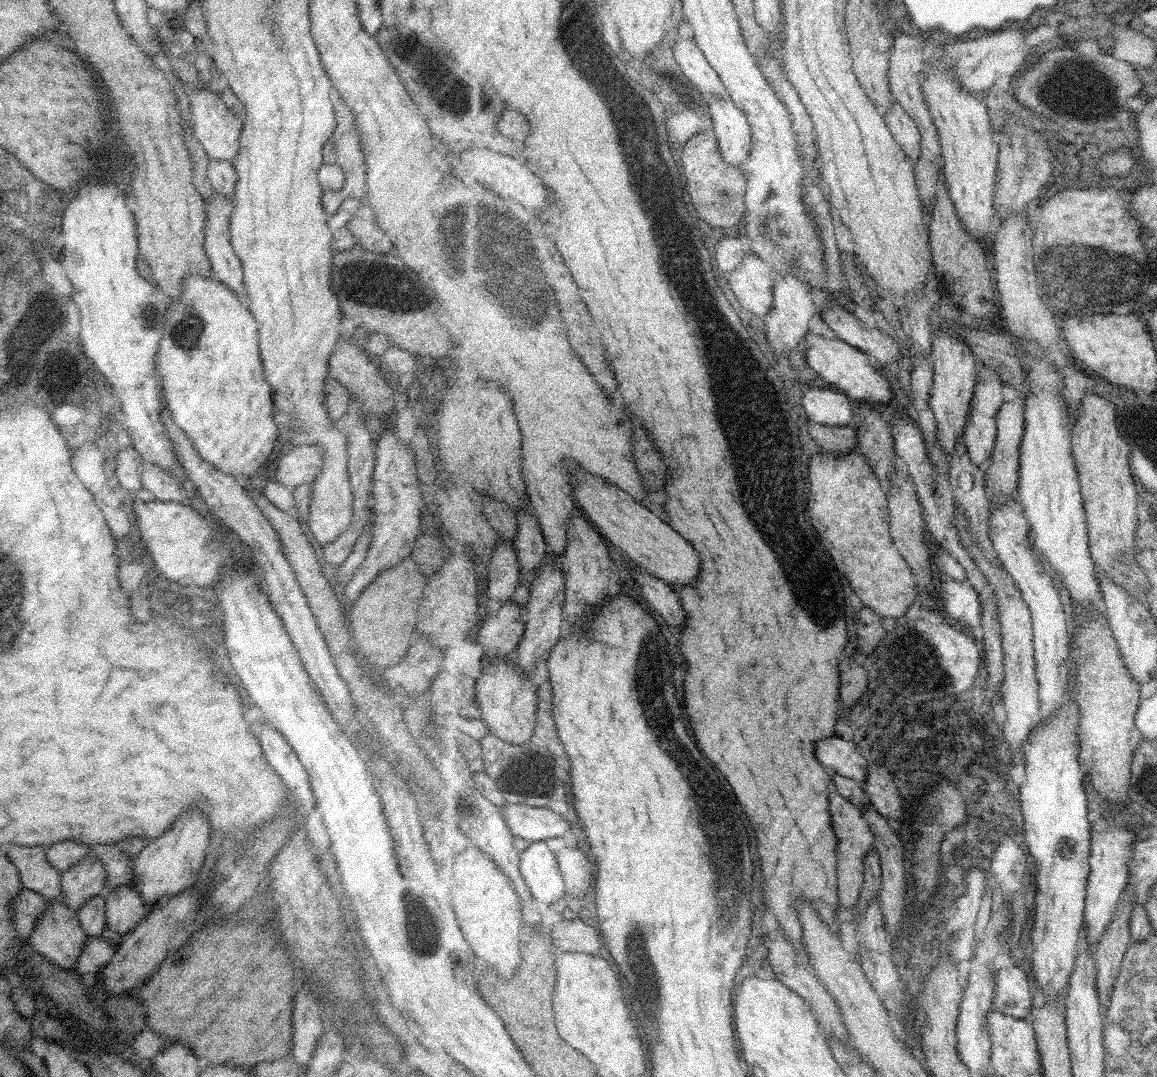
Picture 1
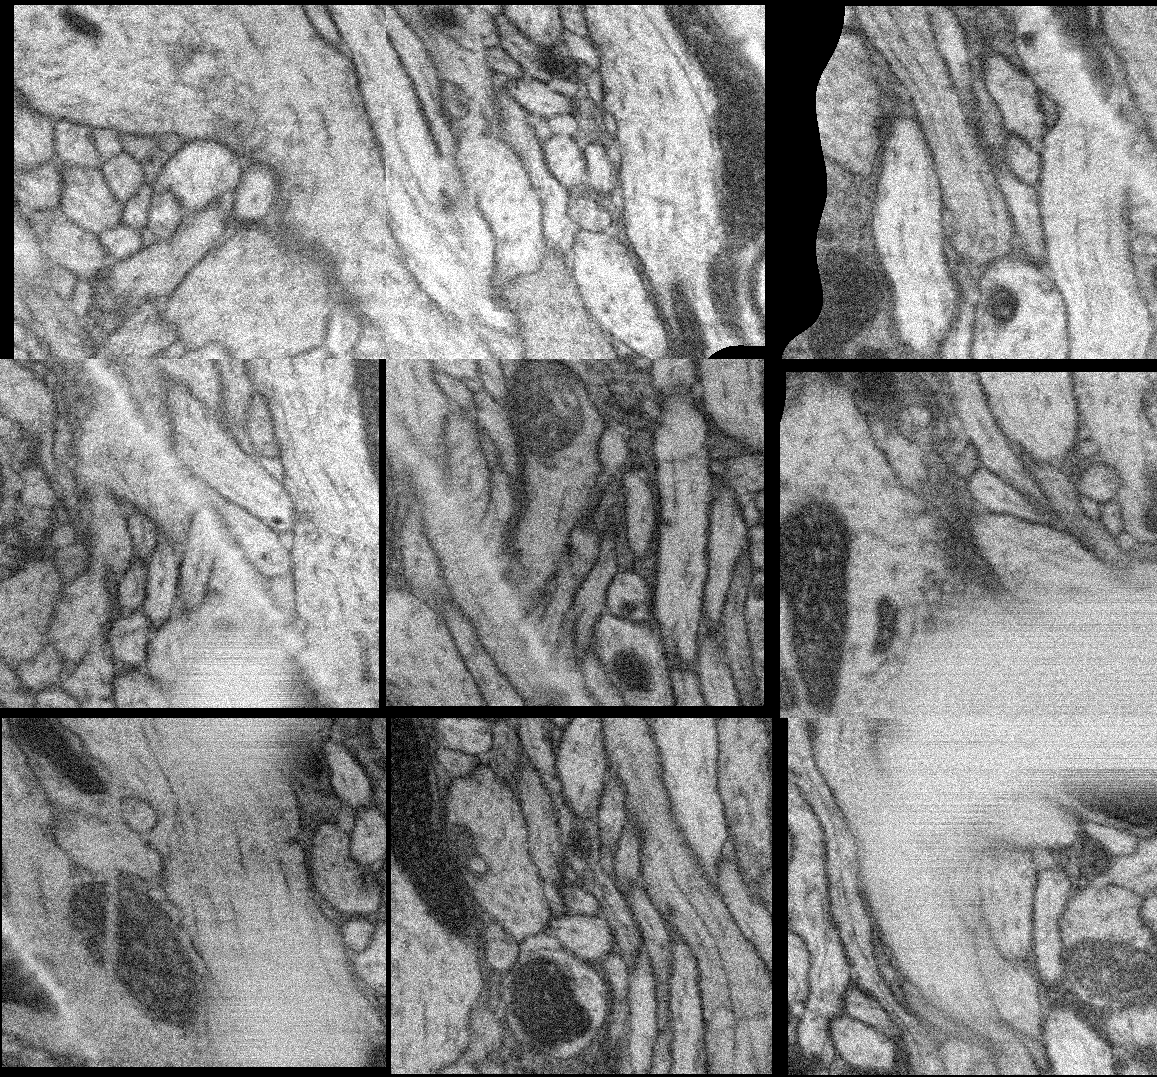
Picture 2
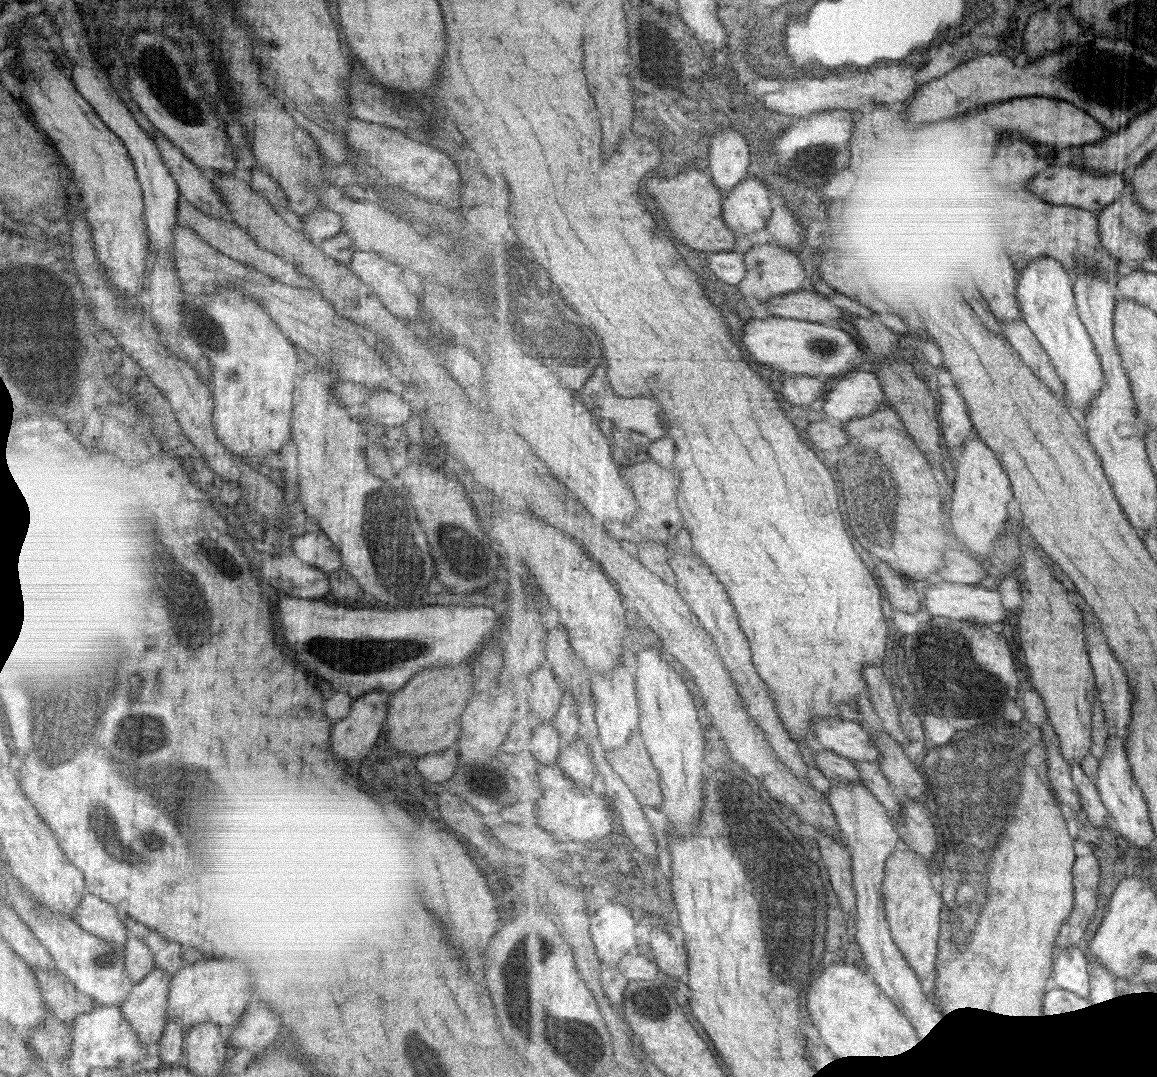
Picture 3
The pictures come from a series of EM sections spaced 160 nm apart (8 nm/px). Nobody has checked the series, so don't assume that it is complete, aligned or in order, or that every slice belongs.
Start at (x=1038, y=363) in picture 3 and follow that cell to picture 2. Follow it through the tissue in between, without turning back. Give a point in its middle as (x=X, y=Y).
(x=1014, y=989)

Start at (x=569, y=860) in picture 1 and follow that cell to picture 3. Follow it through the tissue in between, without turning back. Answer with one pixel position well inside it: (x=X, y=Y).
(x=673, y=958)

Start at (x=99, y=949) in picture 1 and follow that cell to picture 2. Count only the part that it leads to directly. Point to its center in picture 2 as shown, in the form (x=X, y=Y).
(x=120, y=243)

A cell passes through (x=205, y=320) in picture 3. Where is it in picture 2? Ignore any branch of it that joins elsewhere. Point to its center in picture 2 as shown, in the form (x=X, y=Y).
(x=1019, y=335)

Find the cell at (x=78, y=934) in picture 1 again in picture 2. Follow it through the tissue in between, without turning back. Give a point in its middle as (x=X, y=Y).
(x=85, y=199)

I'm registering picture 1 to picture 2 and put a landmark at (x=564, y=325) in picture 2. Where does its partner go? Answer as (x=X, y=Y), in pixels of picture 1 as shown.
(x=538, y=1044)

